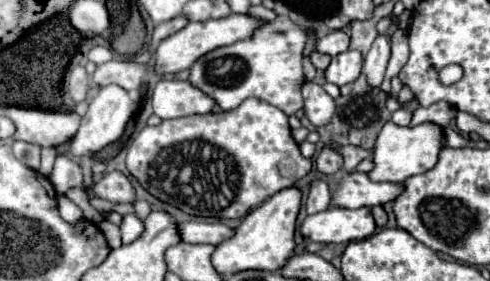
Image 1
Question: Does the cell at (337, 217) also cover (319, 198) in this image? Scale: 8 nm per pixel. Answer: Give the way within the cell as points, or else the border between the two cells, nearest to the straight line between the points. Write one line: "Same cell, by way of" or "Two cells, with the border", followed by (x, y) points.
Two cells, with the border (308, 215), (314, 215), (315, 213), (325, 211), (325, 209), (332, 208), (333, 205)

